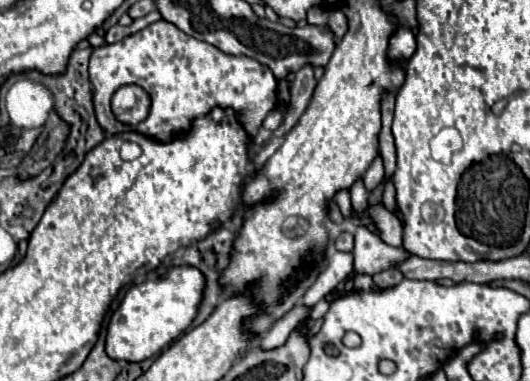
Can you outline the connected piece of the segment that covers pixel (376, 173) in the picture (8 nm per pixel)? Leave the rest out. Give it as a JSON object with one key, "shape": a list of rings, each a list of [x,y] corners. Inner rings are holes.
{"shape":[[[378,156],[364,174],[364,186],[368,188],[368,192],[372,192],[382,182],[382,178],[384,178],[384,166],[382,166],[382,158]]]}

